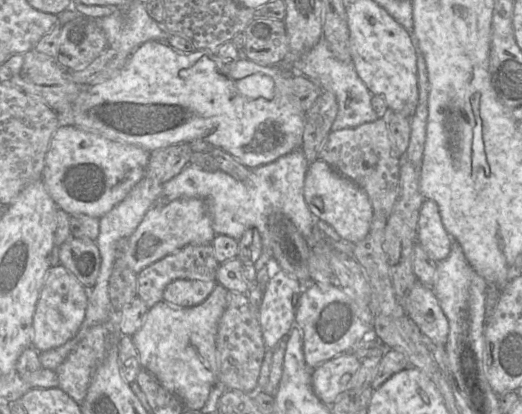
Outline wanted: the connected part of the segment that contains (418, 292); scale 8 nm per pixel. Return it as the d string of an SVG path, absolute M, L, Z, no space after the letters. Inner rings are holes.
M416 281L405 298L404 309L431 345L445 345L449 332L448 320L431 287Z

